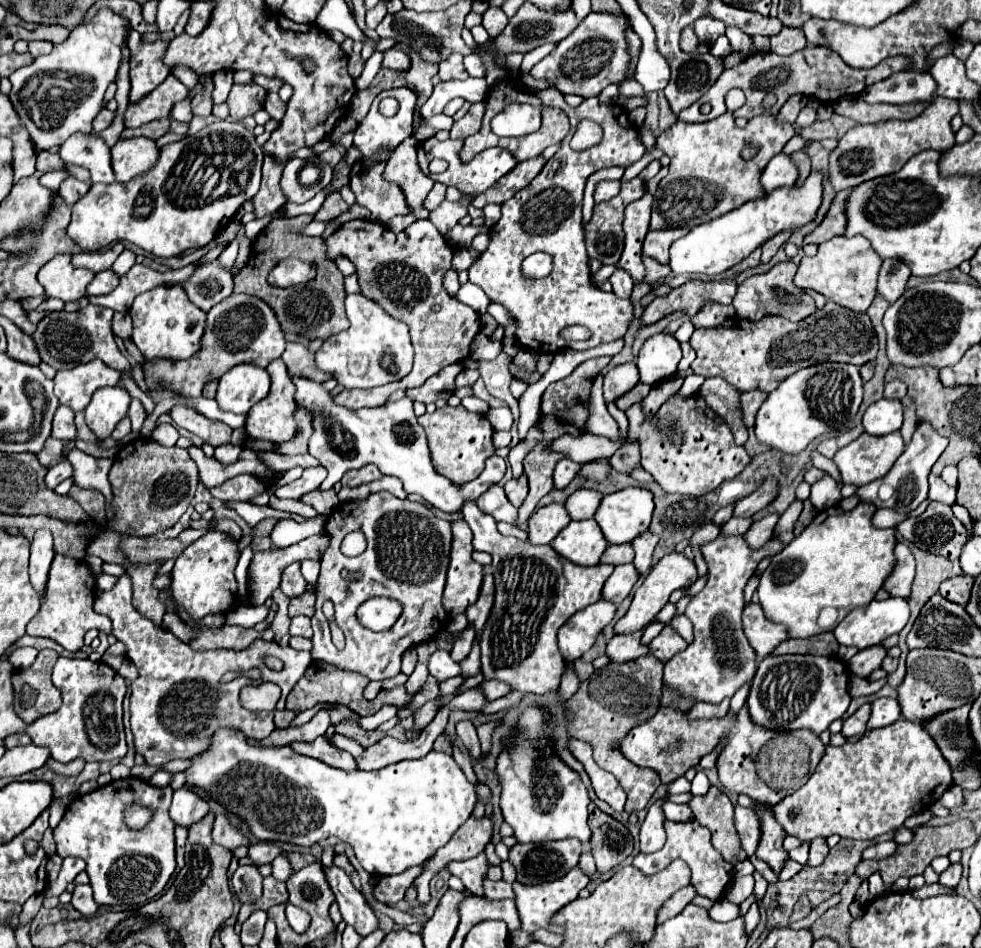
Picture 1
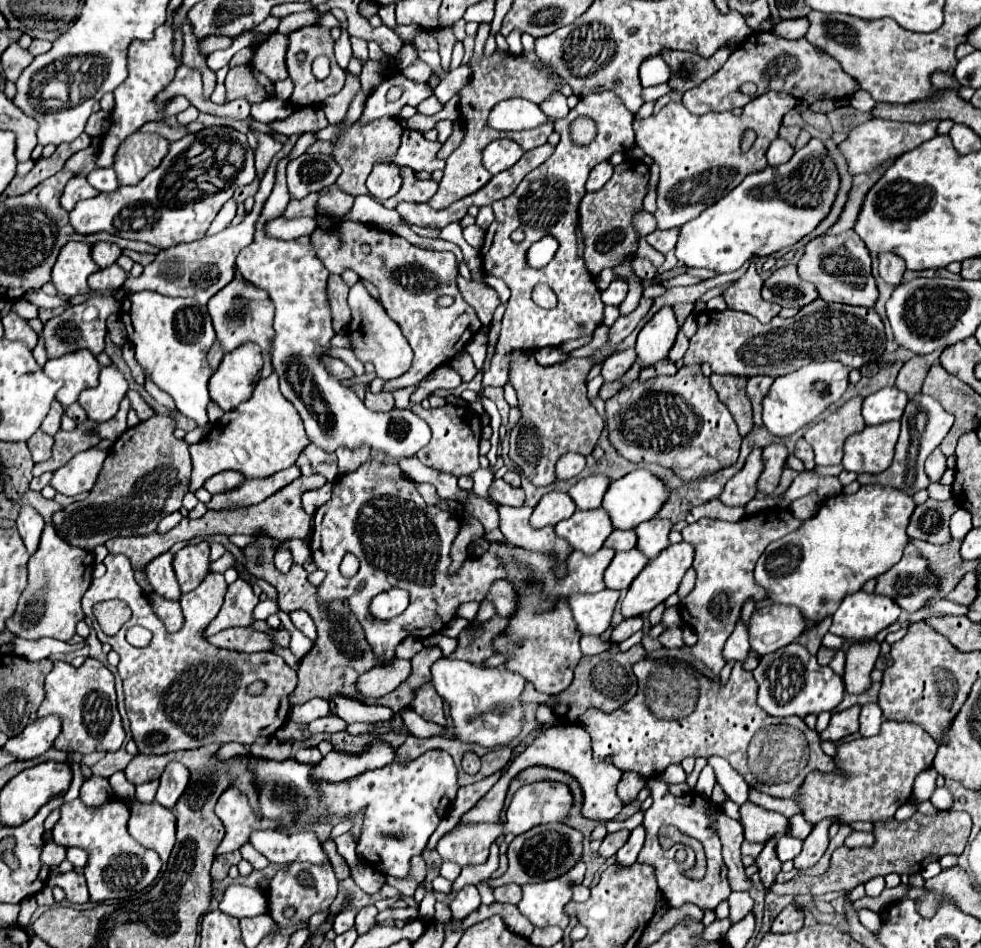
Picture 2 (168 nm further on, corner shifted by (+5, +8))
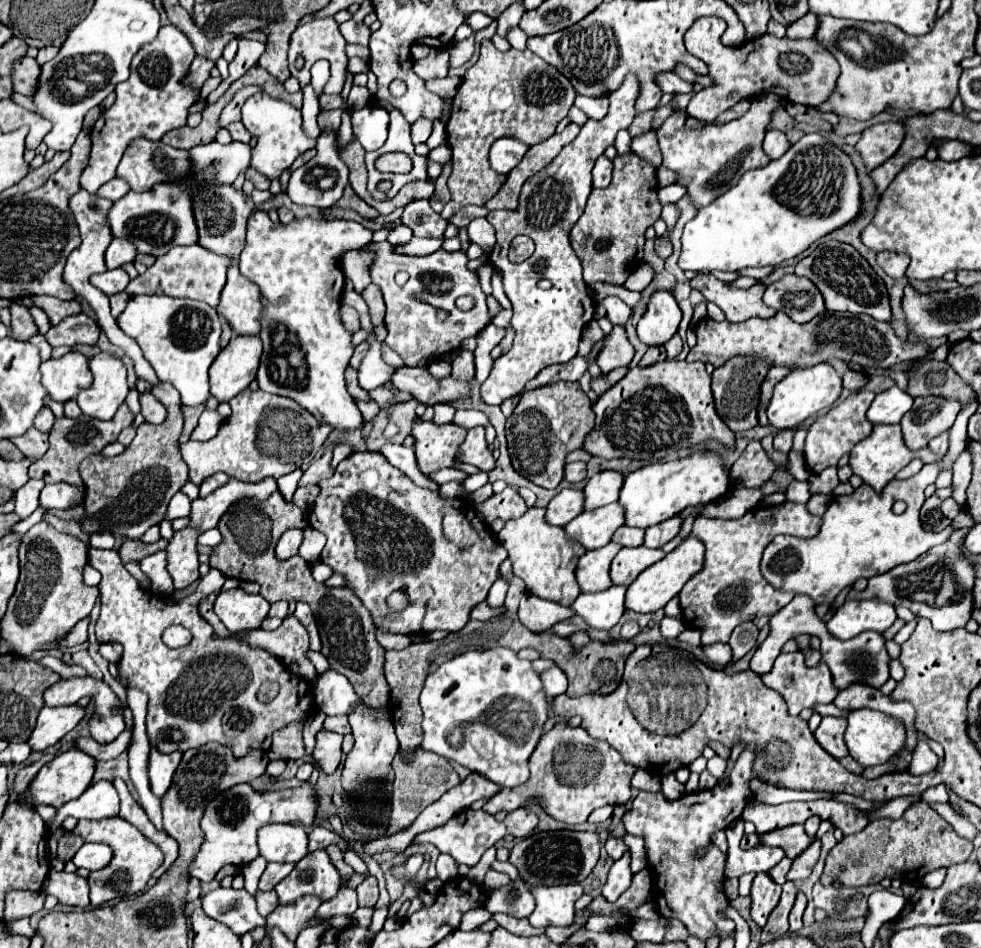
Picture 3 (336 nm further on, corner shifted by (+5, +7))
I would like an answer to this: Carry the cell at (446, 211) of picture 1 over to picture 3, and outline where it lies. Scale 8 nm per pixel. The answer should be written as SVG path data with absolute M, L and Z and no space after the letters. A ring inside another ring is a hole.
M490 40L482 42L480 48L480 58L478 62L464 74L462 86L458 88L458 94L454 96L454 106L450 120L446 122L446 142L452 150L452 174L448 178L448 188L450 188L450 202L442 210L442 218L450 220L460 208L474 204L474 206L484 206L506 182L506 176L494 172L488 162L488 150L490 146L504 136L513 137L528 147L544 142L550 138L558 126L558 122L568 116L568 110L572 108L576 98L576 90L572 88L570 80L560 74L554 66L532 54L530 50L514 50L510 48L508 52L500 52L494 48Z

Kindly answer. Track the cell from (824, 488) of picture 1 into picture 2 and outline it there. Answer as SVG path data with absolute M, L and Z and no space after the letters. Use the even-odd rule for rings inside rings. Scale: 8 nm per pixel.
M854 397L846 401L836 413L826 417L824 421L810 427L804 439L812 445L816 453L816 465L840 465L842 461L842 445L846 437L862 431L864 419L860 415L862 397Z

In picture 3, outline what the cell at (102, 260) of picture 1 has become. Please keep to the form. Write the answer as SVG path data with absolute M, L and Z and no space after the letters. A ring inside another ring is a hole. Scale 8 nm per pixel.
M114 238L106 250L106 266L108 268L120 268L126 262L134 262L136 254L138 252L136 252L136 246L132 242Z

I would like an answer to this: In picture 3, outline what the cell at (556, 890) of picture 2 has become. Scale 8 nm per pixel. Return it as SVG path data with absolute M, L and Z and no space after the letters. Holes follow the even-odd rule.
M580 884L568 886L534 886L536 910L530 914L530 924L536 928L570 926L574 920L574 902L584 894Z

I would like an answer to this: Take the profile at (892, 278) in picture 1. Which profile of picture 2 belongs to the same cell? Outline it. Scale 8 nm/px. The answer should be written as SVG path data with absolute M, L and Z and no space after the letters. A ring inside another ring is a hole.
M882 253L882 255L878 255L878 261L880 261L880 267L878 267L880 277L886 283L896 287L902 281L902 275L906 271L906 265L904 265L902 257L898 257L894 253Z

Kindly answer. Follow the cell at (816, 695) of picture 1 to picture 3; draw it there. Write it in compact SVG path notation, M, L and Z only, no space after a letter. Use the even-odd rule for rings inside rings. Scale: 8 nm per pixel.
M798 650L798 652L792 652L792 654L780 654L774 662L774 668L770 674L764 674L762 676L762 682L776 690L788 704L788 712L792 716L798 716L800 710L804 708L814 708L816 704L830 704L838 690L834 688L834 682L832 682L832 674L828 670L828 666L824 662L820 662L818 666L814 668L806 668L804 664L804 654Z

